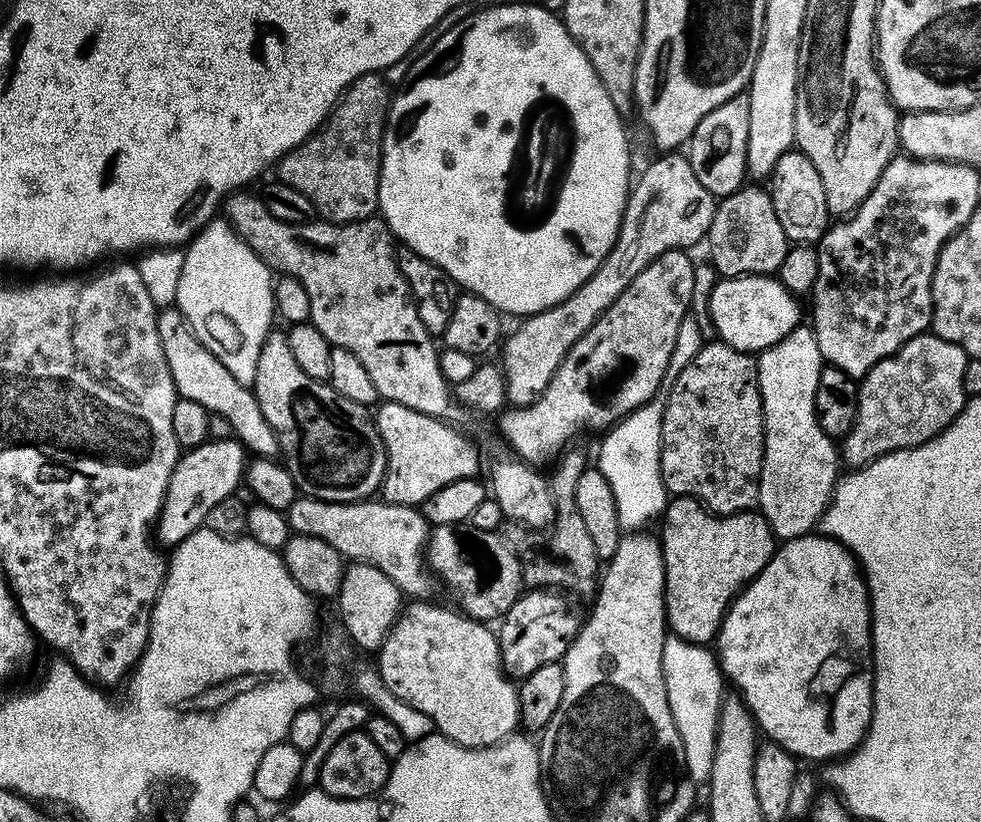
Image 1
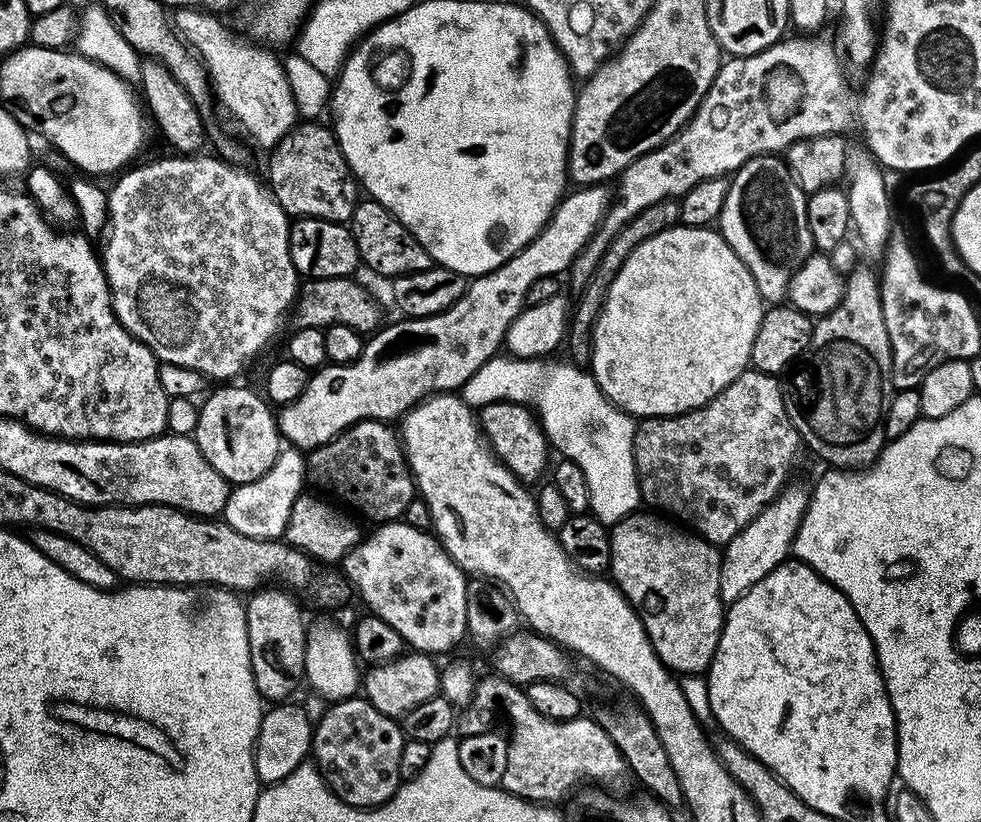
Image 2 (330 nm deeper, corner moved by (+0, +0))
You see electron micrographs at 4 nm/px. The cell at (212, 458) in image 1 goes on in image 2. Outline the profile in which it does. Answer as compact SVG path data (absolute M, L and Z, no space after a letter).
M589 184L569 191L560 201L552 217L538 235L518 254L514 254L502 266L486 274L475 277L465 287L462 298L446 310L433 316L413 316L400 318L397 324L385 323L365 343L364 353L349 364L327 363L323 368L313 371L308 378L306 390L292 404L279 409L278 423L280 435L291 447L301 450L320 448L329 444L338 433L344 432L363 420L383 420L396 422L405 412L416 407L422 400L437 394L452 394L460 390L466 381L501 351L506 330L510 322L528 304L527 292L540 278L559 277L559 272L567 273L576 255L588 244L600 226L601 220L610 207L610 195L604 184Z

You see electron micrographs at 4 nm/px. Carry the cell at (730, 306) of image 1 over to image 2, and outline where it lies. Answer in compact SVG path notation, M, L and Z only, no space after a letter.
M677 226L667 228L662 230L662 234L654 234L650 238L646 238L646 242L638 245L622 262L614 282L610 282L600 317L596 320L596 327L592 334L590 373L605 398L633 418L677 416L683 412L701 408L722 390L726 390L726 386L730 386L730 382L734 382L734 378L738 378L738 374L742 374L749 367L754 346L754 334L758 334L758 326L764 317L765 307L765 301L761 300L758 290L754 286L754 278L750 278L746 266L737 258L734 250L730 250L730 246L719 231L713 230L711 227Z

